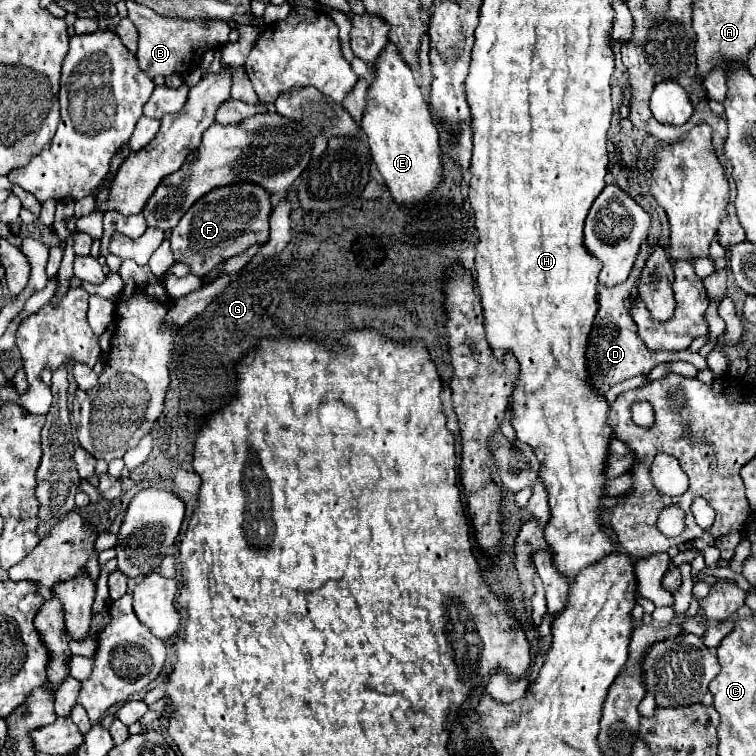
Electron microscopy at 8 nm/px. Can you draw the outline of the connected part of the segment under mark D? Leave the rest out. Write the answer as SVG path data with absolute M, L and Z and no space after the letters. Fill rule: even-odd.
M643 244L636 258L635 265L627 282L615 286L615 288L601 288L599 286L599 310L593 320L593 330L587 342L587 370L589 370L589 384L595 388L597 394L605 396L615 384L633 378L633 376L645 376L649 374L657 364L661 362L686 361L693 364L698 371L707 368L707 362L699 353L691 353L688 350L679 352L651 352L643 344L643 340L637 336L637 326L629 316L629 294L633 288L638 286L642 270L652 248Z

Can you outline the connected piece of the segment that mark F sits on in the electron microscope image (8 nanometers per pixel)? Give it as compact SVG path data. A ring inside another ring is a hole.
M241 182L225 188L215 188L213 192L205 194L199 202L195 202L195 206L189 208L179 220L179 224L173 228L171 250L175 262L187 264L195 276L205 278L207 272L217 268L221 262L241 254L257 242L267 242L269 214L269 194L257 184Z

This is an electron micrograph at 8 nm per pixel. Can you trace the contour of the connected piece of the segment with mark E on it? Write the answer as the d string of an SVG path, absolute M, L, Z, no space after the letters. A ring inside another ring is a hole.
M387 44L375 60L375 80L367 92L361 128L367 136L371 158L385 186L399 204L427 198L441 182L439 132L431 120L429 102L415 80L413 70L399 56L395 44Z

